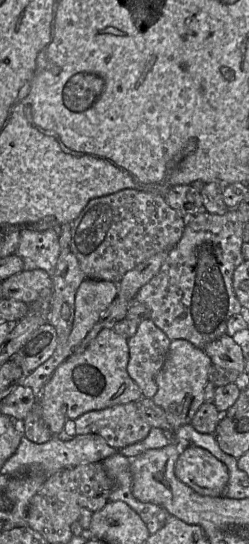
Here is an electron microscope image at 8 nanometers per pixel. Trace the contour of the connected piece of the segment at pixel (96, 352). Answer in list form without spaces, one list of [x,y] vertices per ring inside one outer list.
[[[102,329],[83,352],[75,352],[62,362],[46,382],[40,395],[43,419],[53,436],[69,420],[94,410],[136,402],[142,398],[138,385],[127,372],[129,350],[127,339],[113,329]]]

